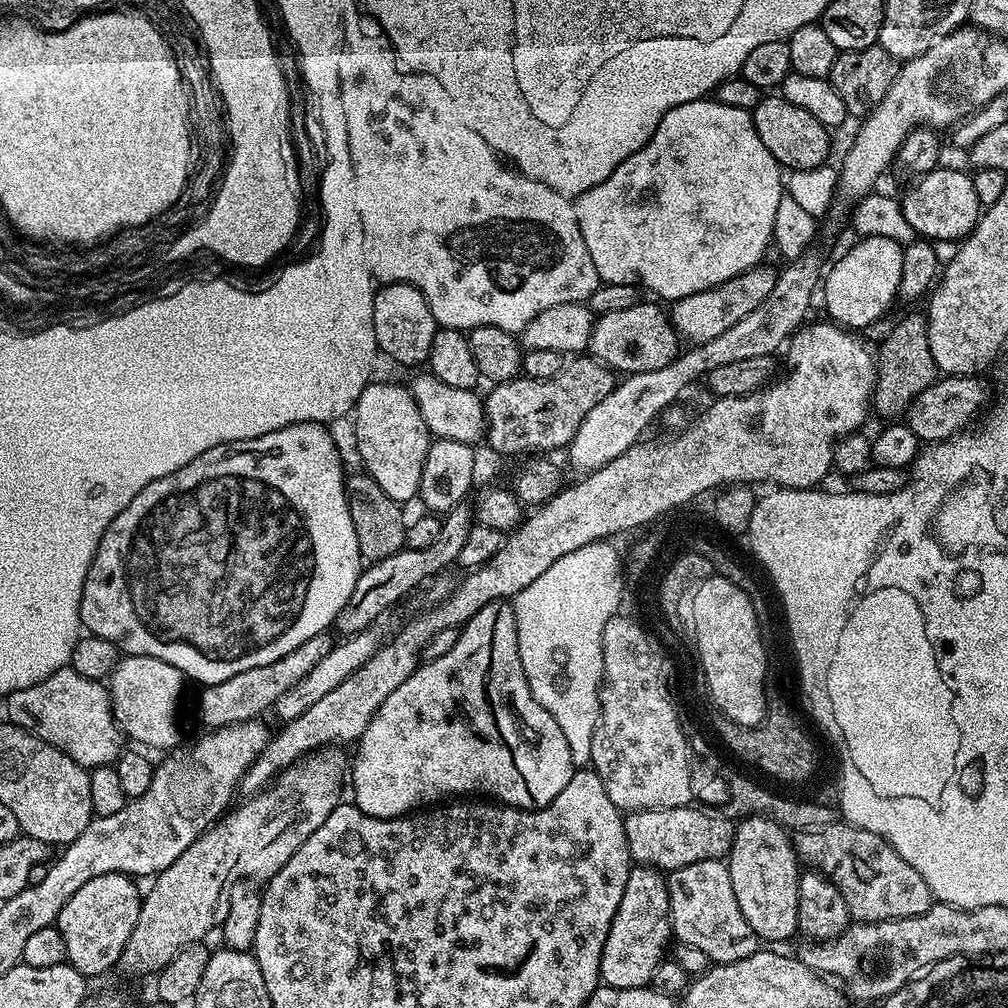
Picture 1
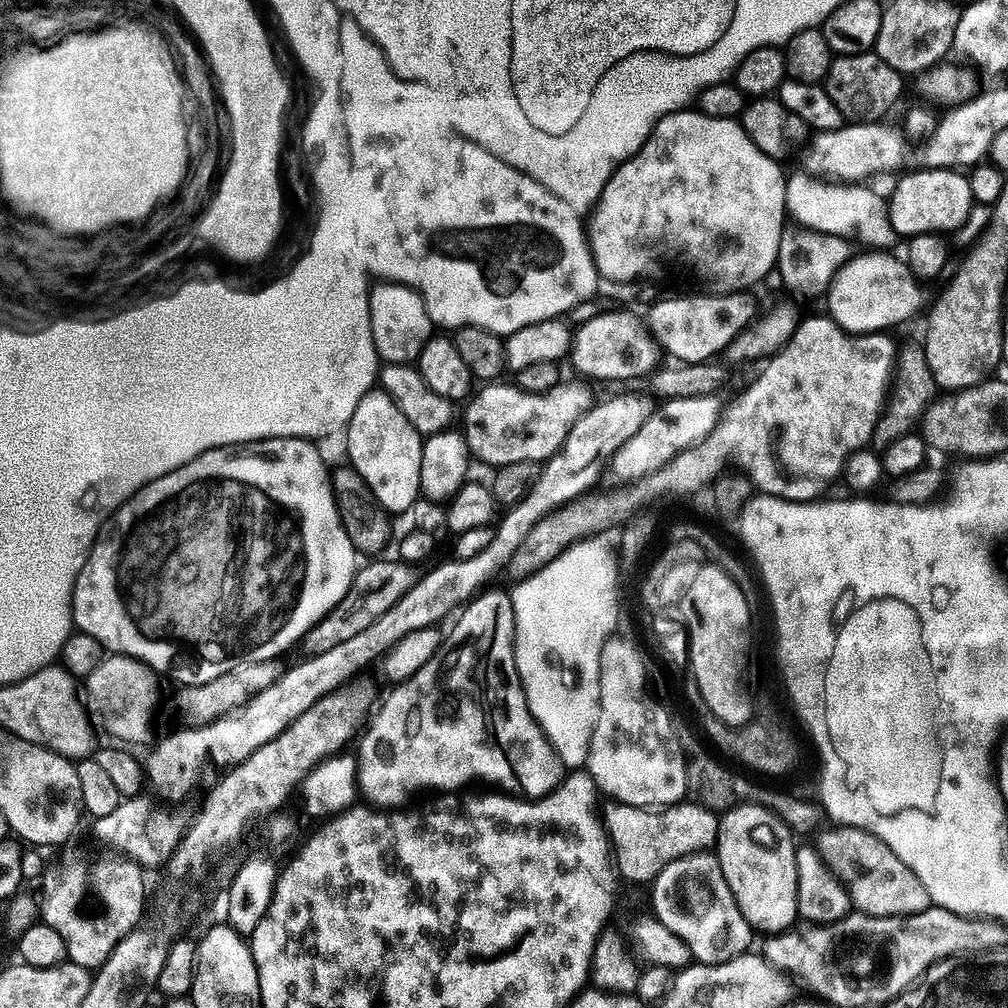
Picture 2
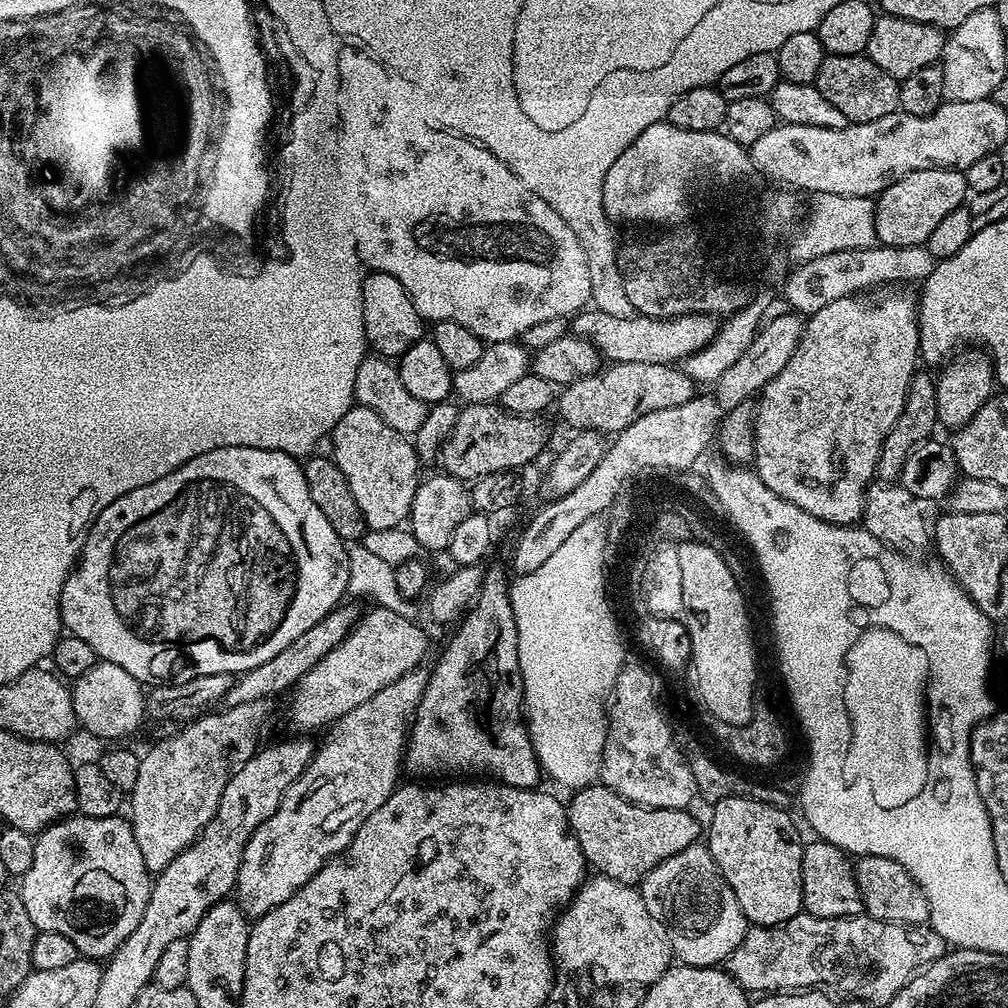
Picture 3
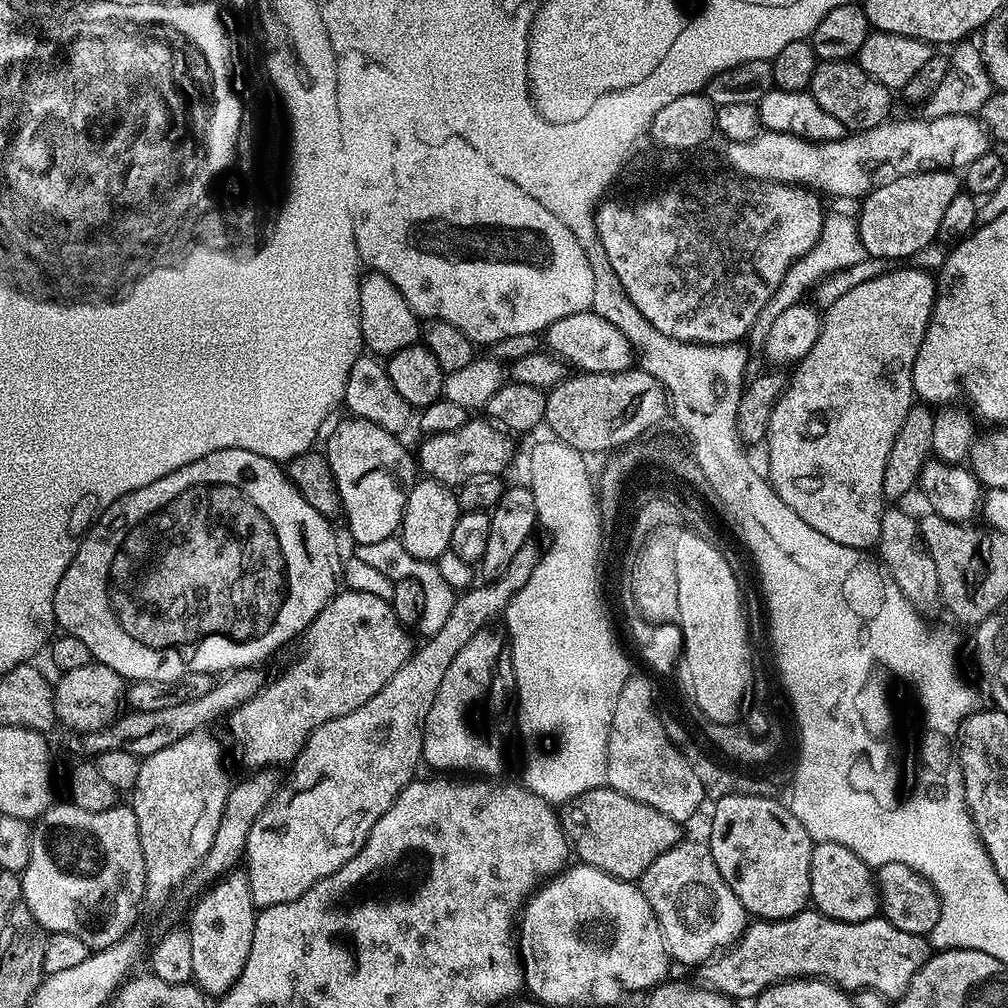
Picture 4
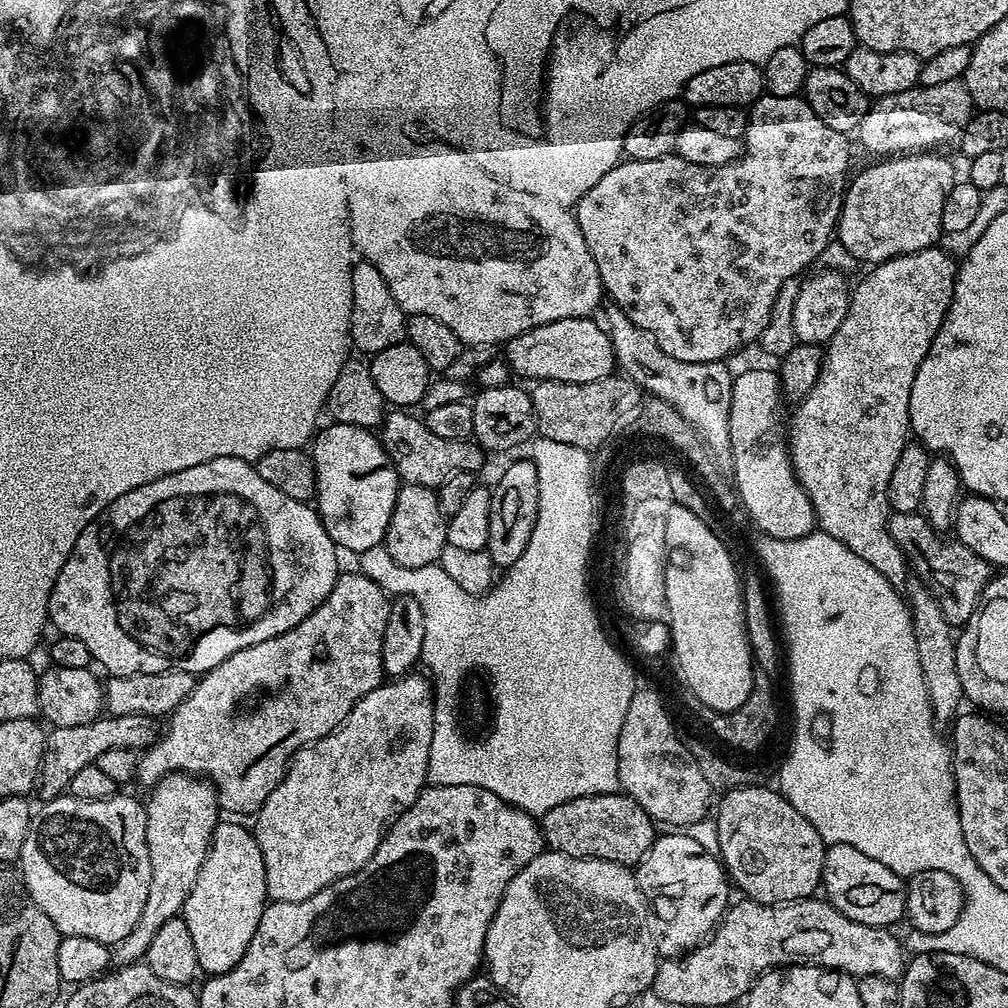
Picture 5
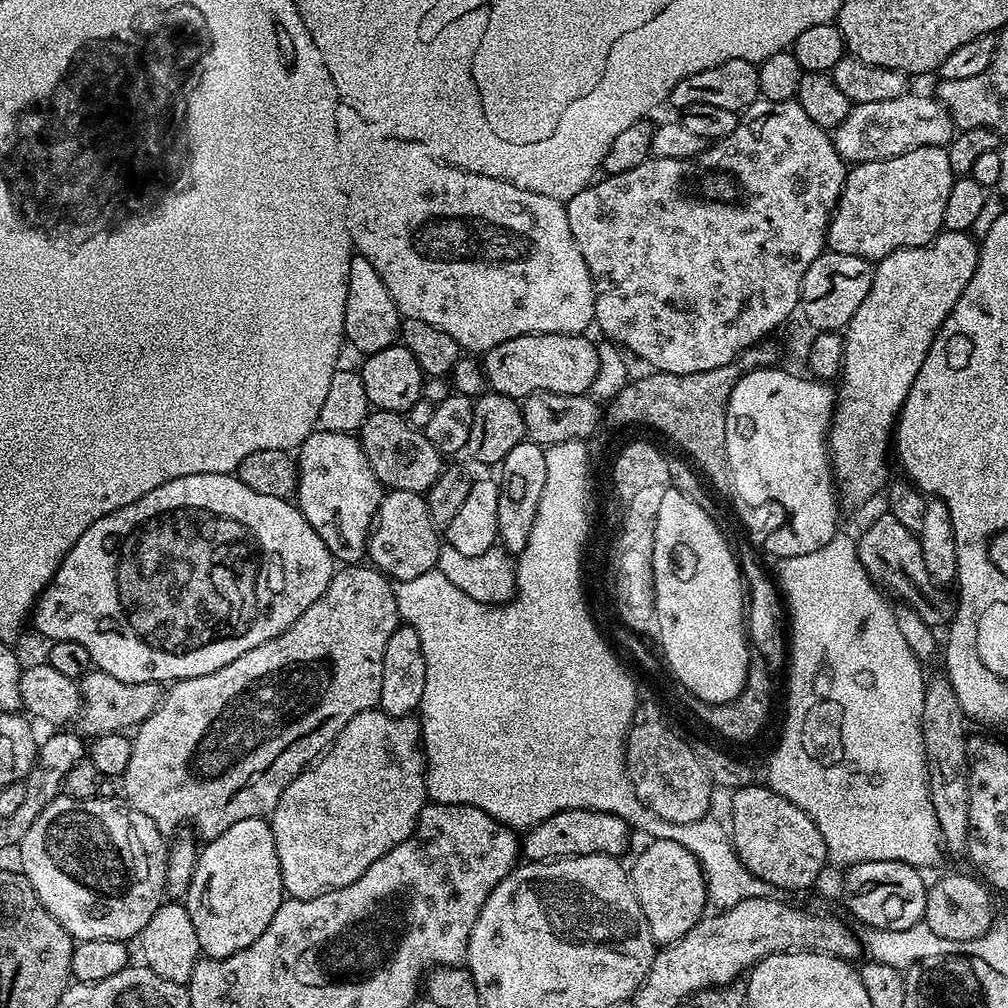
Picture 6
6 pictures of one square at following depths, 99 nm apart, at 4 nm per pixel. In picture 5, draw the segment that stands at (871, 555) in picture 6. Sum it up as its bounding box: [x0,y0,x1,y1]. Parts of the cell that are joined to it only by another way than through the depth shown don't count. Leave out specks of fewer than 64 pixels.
[888,511,994,626]

